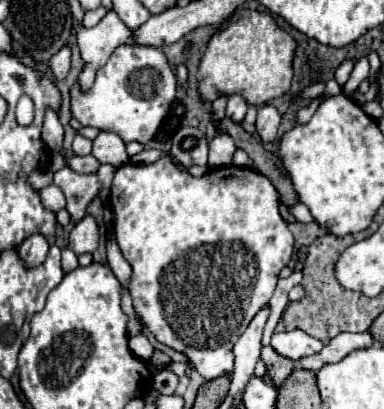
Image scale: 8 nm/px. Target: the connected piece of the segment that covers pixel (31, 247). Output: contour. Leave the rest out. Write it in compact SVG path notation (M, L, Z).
M30 235L16 251L18 251L18 257L22 259L22 263L26 265L26 269L34 269L38 265L42 265L42 261L46 261L46 255L48 255L48 241L42 237L42 235Z

